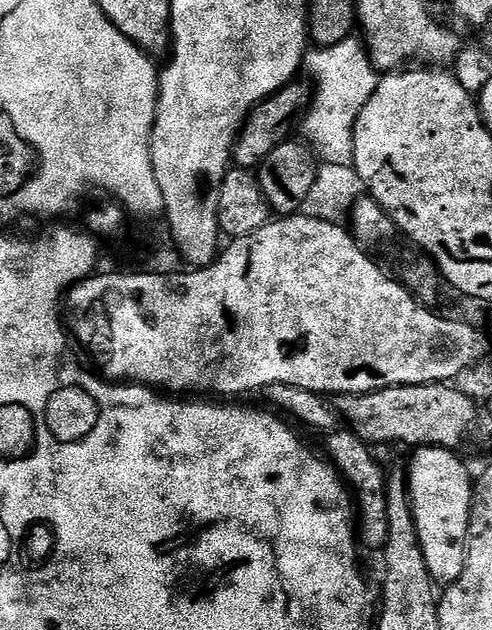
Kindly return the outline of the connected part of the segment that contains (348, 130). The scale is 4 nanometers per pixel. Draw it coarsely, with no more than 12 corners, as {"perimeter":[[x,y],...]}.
{"perimeter":[[354,36],[304,55],[300,123],[325,165],[354,166],[353,128],[380,81]]}

